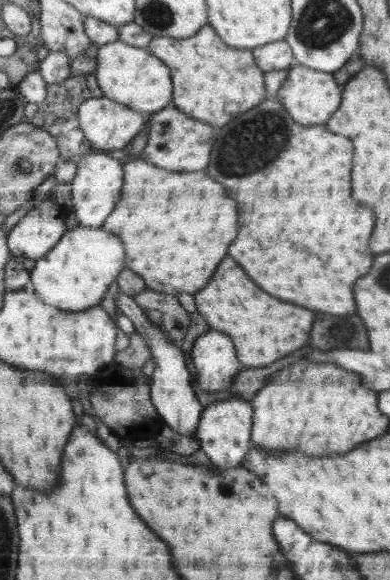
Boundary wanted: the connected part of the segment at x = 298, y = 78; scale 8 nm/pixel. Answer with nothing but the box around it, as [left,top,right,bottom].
[273,64,342,126]

